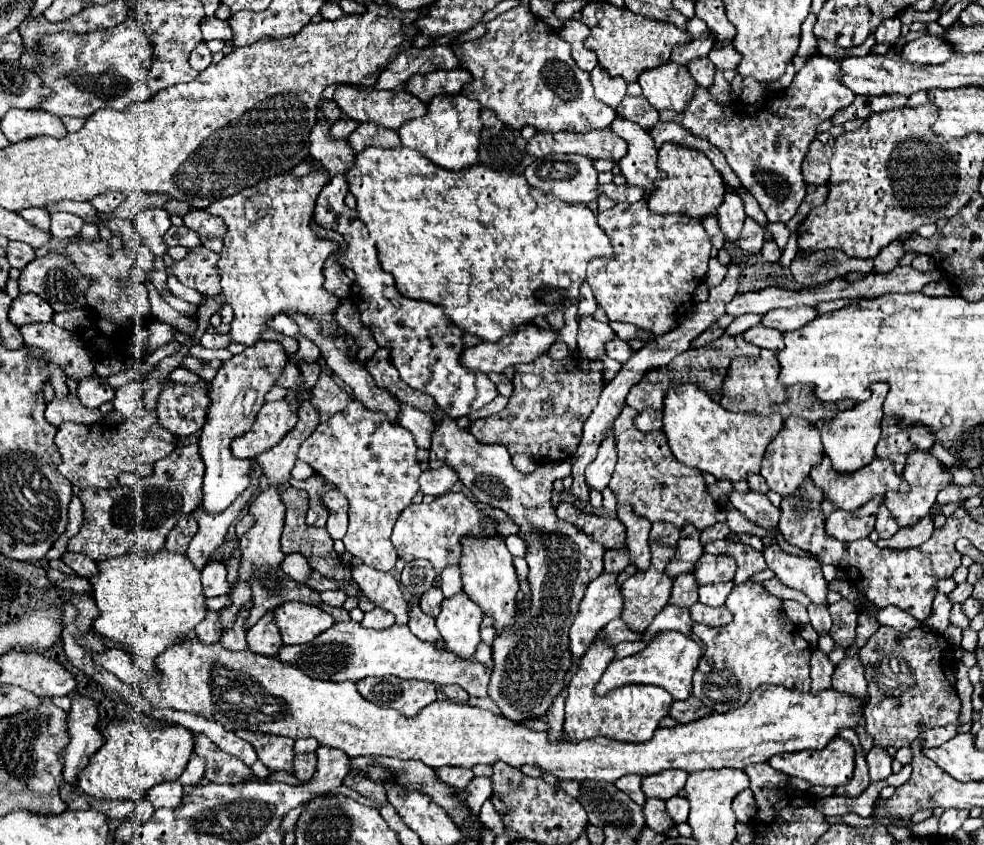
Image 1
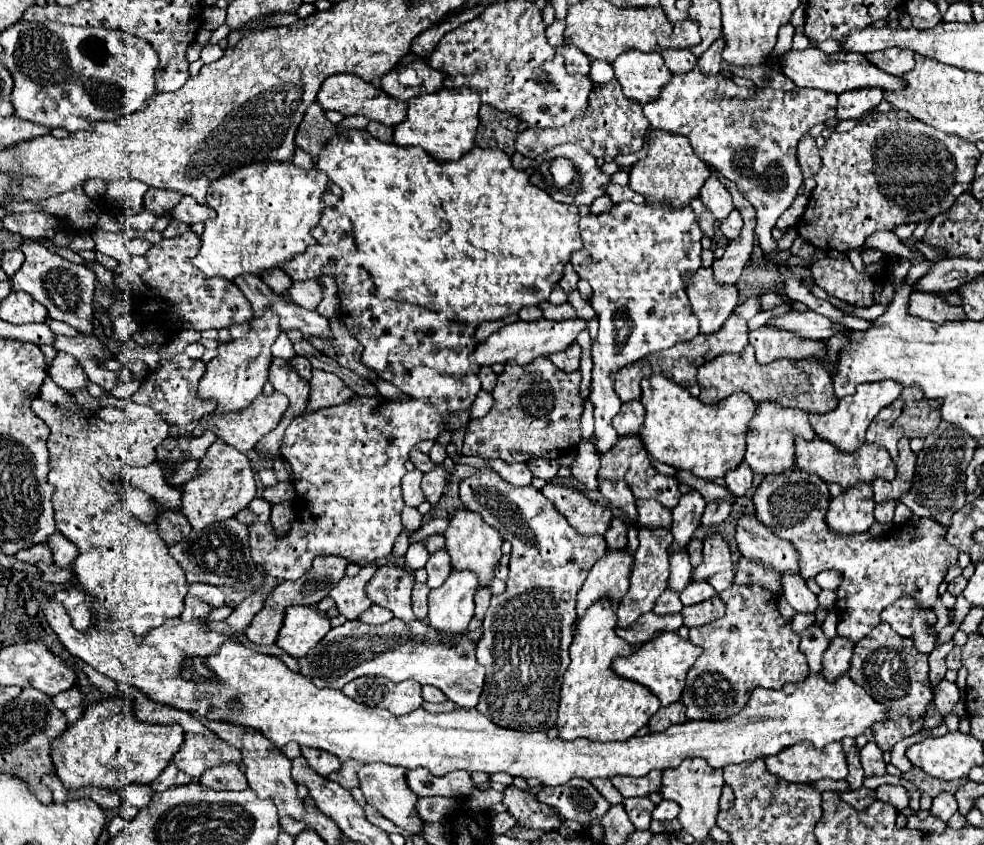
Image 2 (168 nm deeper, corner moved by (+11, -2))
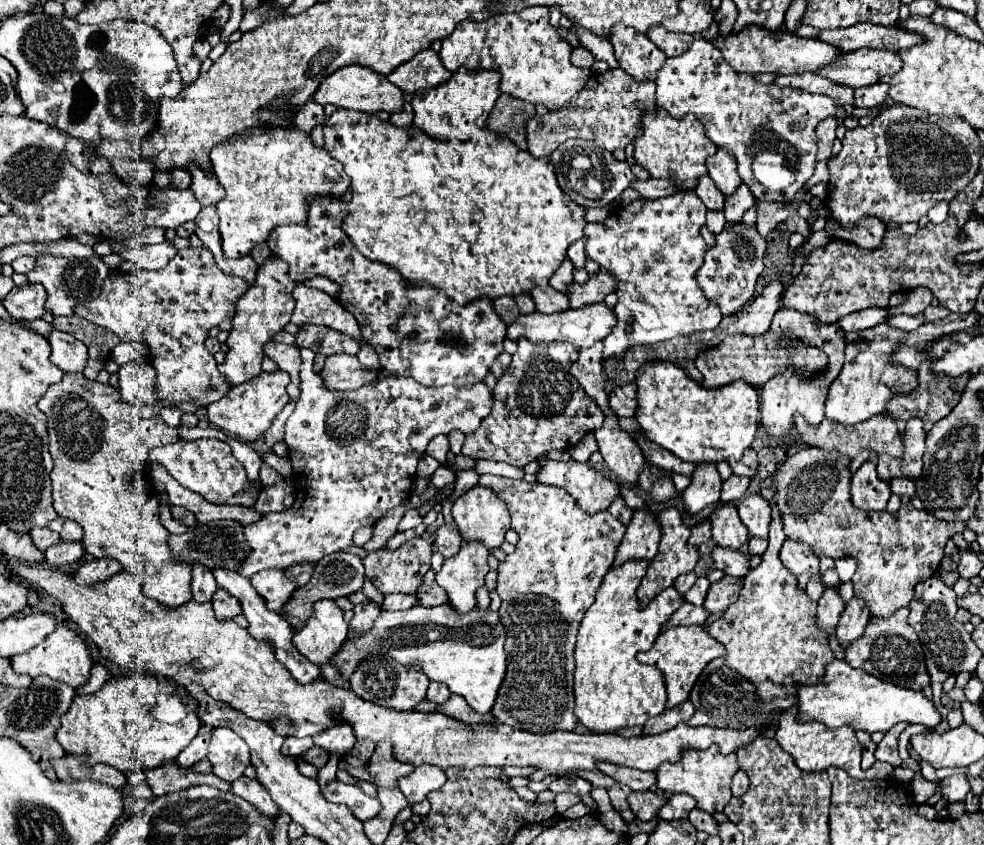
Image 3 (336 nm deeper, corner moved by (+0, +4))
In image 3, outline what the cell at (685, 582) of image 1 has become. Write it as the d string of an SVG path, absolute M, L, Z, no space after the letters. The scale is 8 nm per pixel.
M705 519L703 523L691 527L691 537L689 537L691 545L703 545L709 539L711 539L711 523L709 523L709 519Z

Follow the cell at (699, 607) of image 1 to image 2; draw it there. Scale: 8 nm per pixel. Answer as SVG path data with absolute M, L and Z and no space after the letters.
M714 597L710 601L702 601L694 607L684 607L682 609L682 617L684 617L686 627L706 625L706 623L716 621L718 617L722 617L722 613L724 613L724 607L722 607L722 601L718 597Z

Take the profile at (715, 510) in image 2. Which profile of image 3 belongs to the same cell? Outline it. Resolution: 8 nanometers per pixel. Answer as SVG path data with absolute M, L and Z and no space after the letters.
M731 475L731 477L723 483L721 503L739 501L741 497L745 497L745 495L747 495L747 487L749 487L749 483L751 483L749 477L737 477L737 475Z

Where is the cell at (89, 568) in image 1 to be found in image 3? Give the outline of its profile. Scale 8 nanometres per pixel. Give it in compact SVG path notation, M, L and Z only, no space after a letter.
M65 517L53 519L53 523L49 523L49 529L59 533L63 541L81 541L81 537L83 537L83 529L75 521L65 519Z

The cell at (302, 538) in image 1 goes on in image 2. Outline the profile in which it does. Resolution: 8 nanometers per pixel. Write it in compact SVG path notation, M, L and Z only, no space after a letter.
M278 483L278 485L274 485L274 487L266 487L266 489L262 491L262 497L264 497L266 501L270 501L272 505L276 505L276 503L288 501L290 497L298 497L298 495L296 495L296 489L294 489L292 483Z

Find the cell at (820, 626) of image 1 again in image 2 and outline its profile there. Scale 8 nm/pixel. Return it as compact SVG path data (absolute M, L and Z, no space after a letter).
M782 575L784 581L784 599L794 607L796 613L816 613L818 601L816 595L806 587L806 581L800 575Z

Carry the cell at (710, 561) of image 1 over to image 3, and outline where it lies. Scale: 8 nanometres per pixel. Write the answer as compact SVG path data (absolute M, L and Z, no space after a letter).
M735 503L717 505L711 513L711 525L713 525L713 541L721 547L739 549L749 537L745 525L737 515Z

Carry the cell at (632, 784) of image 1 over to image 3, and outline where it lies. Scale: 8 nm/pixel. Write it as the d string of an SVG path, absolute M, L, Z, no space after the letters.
M569 771L569 773L577 775L577 777L585 779L585 781L589 781L593 787L605 787L607 789L607 787L611 787L615 783L615 779L603 775L601 771Z

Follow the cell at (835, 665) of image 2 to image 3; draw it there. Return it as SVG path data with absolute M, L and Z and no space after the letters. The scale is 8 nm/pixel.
M853 597L847 605L845 611L841 613L841 619L837 623L837 639L841 643L841 647L849 647L851 641L859 639L869 623L869 609L865 607L865 603L861 603L861 599Z

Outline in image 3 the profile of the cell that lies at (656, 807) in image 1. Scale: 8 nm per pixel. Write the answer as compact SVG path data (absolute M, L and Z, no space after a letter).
M645 791L645 793L629 793L627 803L629 809L635 813L637 819L641 821L649 821L653 817L657 817L657 811L663 807L663 803L667 801L665 795L659 795L655 791Z

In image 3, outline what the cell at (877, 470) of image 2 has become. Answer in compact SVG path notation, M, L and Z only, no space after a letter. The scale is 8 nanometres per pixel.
M795 415L795 429L801 435L801 441L809 447L819 447L825 451L839 451L843 455L855 457L859 451L869 449L871 453L889 453L893 457L903 455L903 441L901 433L895 425L895 419L885 415L877 415L877 419L869 419L869 423L859 423L857 427L841 427L841 423L833 423L831 419L823 419L817 427L811 427L801 415Z

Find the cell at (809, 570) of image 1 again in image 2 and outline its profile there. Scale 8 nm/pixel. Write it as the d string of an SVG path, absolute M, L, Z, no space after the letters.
M740 517L736 527L736 541L740 553L746 559L762 563L780 575L786 571L800 573L798 551L794 549L794 543L776 537L756 517Z

